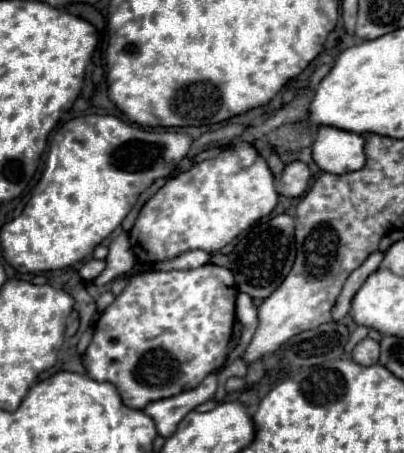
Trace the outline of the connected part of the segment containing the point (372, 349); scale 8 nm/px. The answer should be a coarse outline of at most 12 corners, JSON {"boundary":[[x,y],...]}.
{"boundary":[[364,338],[352,352],[362,366],[378,364],[380,344]]}

